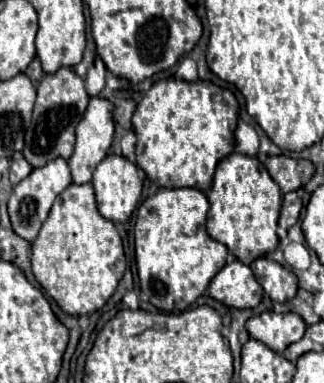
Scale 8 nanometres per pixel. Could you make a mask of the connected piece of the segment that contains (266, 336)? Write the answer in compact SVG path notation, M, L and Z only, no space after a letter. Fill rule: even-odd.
M265 311L247 321L247 331L253 339L269 345L269 349L283 353L291 343L305 335L307 323L297 313Z

